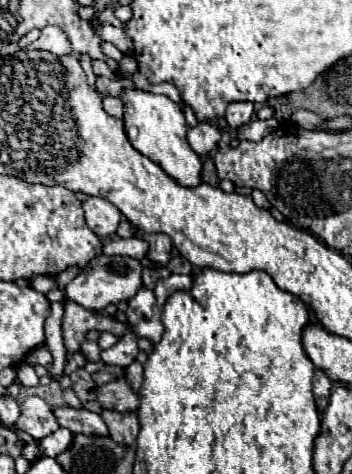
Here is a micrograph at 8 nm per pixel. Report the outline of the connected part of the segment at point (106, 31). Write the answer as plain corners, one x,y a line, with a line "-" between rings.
106,24
106,26
98,28
98,36
102,38
102,42
114,44
122,54
132,54
132,40
124,34
124,30

